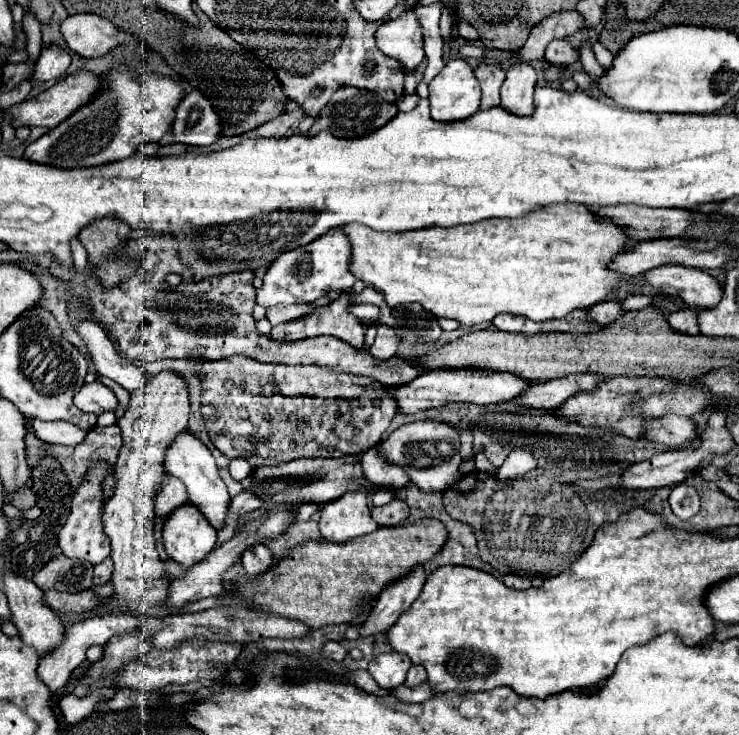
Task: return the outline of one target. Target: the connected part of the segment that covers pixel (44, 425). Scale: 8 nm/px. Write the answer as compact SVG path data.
M30 419L34 433L46 441L46 443L58 443L58 445L78 445L85 439L87 431L72 425L68 421L40 421Z

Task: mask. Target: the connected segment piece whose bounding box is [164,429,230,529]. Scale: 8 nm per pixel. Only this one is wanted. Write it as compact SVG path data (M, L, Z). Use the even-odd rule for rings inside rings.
M190 429L180 431L180 435L176 435L176 439L168 445L166 457L164 457L164 467L170 475L178 477L190 495L190 501L206 515L206 519L212 523L214 529L220 529L224 525L224 519L228 515L228 505L230 505L230 495L226 491L224 481L218 475L216 469L216 461L210 453L210 449L200 441L200 437L196 433L192 433Z

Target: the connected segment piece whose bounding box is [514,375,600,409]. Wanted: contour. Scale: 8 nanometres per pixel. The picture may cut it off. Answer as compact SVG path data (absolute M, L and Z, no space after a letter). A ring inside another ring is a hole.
M568 375L564 379L554 379L548 383L538 383L524 391L518 399L520 405L526 407L558 407L568 399L568 395L576 395L576 391L594 391L600 383L598 375Z

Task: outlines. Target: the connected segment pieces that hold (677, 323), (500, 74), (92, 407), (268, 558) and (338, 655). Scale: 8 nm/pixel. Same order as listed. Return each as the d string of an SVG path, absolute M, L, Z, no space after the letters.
M688 307L682 311L676 311L672 315L668 315L668 323L672 323L674 331L684 331L688 335L698 335L698 323L696 323L696 309L698 307Z
M480 63L474 69L476 79L480 81L482 87L482 103L480 109L490 109L494 105L500 105L500 87L504 83L504 69L496 67L496 65L488 65L488 63Z
M94 381L84 383L84 387L74 395L74 405L80 407L82 411L100 415L104 411L114 411L118 407L118 399L108 387Z
M256 543L256 547L248 547L242 553L240 559L242 559L242 565L244 565L248 575L264 573L268 567L274 565L274 557L272 557L270 549L264 543Z
M328 641L328 643L322 645L322 653L326 653L326 657L332 659L332 661L342 661L342 659L346 657L348 651L346 651L340 643L336 643L336 641Z

